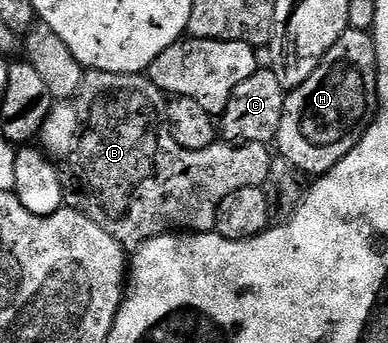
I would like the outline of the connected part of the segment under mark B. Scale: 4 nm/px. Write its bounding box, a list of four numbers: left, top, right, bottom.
[76,69,276,250]

